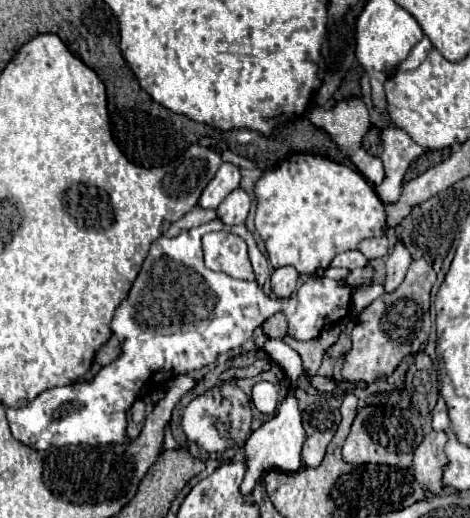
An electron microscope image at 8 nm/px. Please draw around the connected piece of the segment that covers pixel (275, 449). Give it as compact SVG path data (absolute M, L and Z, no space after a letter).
M294 390L288 392L288 396L284 398L284 402L278 406L278 414L264 422L258 430L252 432L252 436L248 438L244 450L246 450L246 464L248 464L248 470L246 470L246 476L244 476L244 482L240 486L240 492L242 496L250 496L254 486L260 482L260 478L276 468L280 472L286 472L286 474L294 474L302 468L302 446L306 442L306 432L304 432L304 426L302 426L302 412L300 412L300 404L298 404L298 396Z

